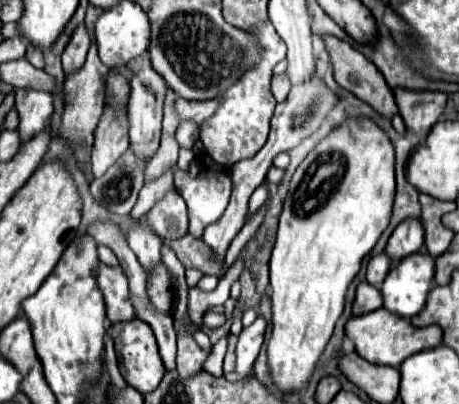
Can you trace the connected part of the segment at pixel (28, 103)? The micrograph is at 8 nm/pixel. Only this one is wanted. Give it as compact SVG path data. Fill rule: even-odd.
M18 88L16 110L20 114L20 138L22 142L26 142L46 126L46 120L52 114L52 94L42 90Z

